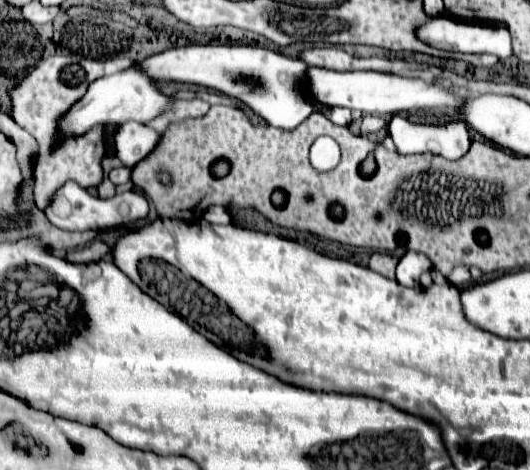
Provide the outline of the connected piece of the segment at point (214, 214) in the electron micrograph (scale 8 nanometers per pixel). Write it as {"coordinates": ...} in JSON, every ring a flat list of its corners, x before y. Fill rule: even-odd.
{"coordinates":[[210,206,206,212,204,212,204,218,212,224,228,224,232,222,232,216,228,214,228,210,224,206]]}

